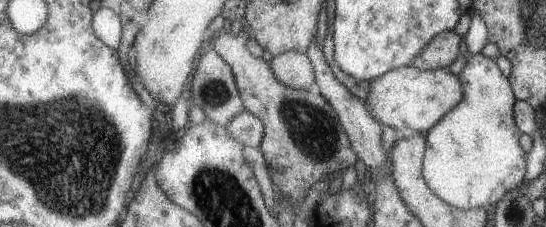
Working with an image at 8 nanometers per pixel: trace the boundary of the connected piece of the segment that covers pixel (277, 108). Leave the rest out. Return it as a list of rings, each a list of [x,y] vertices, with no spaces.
[[[246,30],[237,36],[219,31],[213,34],[210,46],[234,69],[245,109],[263,120],[264,140],[258,149],[271,166],[273,187],[302,203],[315,182],[325,180],[325,176],[331,180],[337,172],[354,166],[358,157],[333,106],[321,93],[296,90],[283,84],[273,72],[272,64],[255,58],[247,50],[248,35]]]

